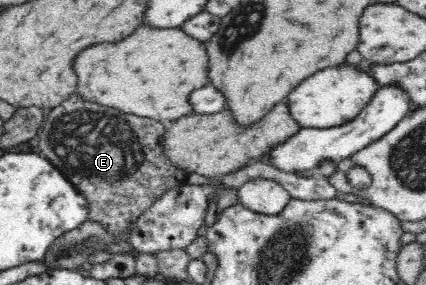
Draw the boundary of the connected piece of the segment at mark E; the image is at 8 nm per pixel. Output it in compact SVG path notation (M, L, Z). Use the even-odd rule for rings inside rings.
M77 94L53 109L36 138L46 158L89 204L87 220L101 225L116 242L126 239L136 219L165 191L186 183L187 174L178 171L161 152L166 124L113 113L113 109L92 105ZM85 117L89 119L87 125Z

